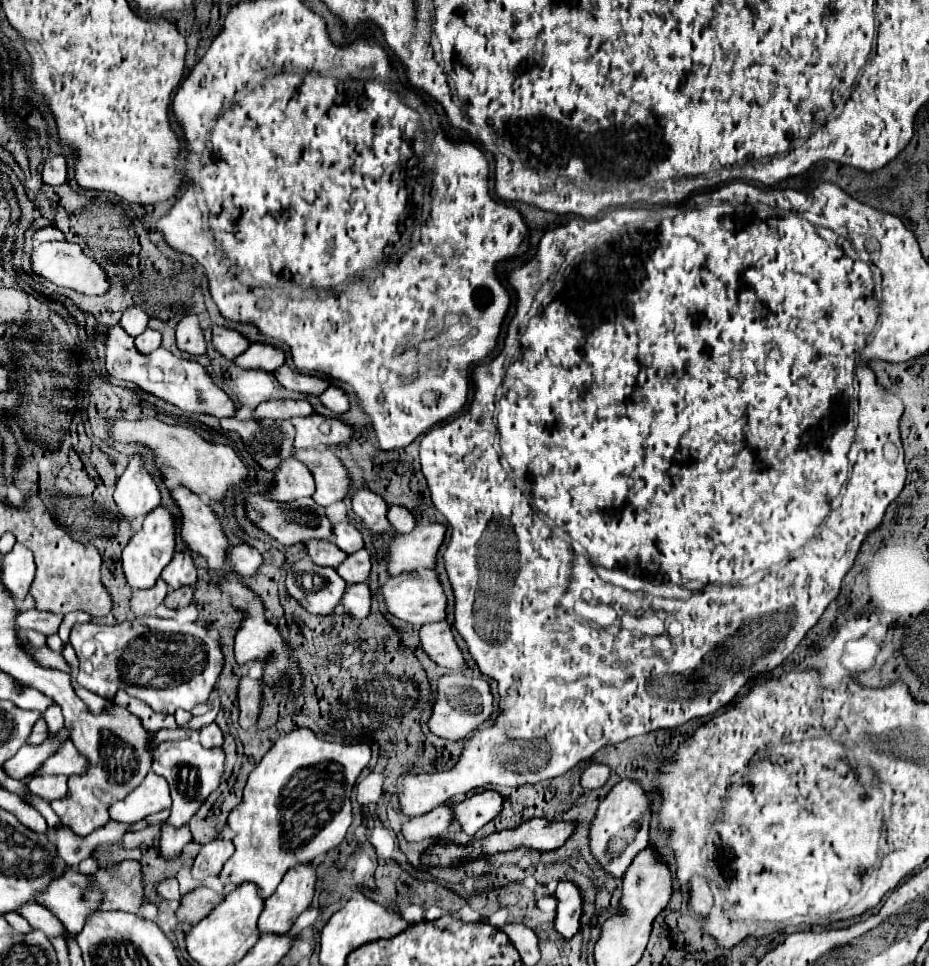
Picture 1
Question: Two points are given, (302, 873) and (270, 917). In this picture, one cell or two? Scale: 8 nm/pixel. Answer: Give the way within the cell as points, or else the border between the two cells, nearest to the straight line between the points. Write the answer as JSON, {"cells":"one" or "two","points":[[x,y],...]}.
{"cells":"one","points":[[286,897]]}

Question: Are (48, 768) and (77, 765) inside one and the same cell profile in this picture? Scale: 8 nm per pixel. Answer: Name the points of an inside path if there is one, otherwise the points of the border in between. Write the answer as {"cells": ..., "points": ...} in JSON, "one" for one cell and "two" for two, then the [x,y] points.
{"cells":"one","points":[[63,765]]}

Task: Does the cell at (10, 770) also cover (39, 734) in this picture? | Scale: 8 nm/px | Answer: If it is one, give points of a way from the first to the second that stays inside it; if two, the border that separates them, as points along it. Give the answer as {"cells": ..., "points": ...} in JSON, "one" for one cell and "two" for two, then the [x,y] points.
{"cells":"two","points":[[26,743],[31,746],[36,746],[42,744],[47,739]]}

